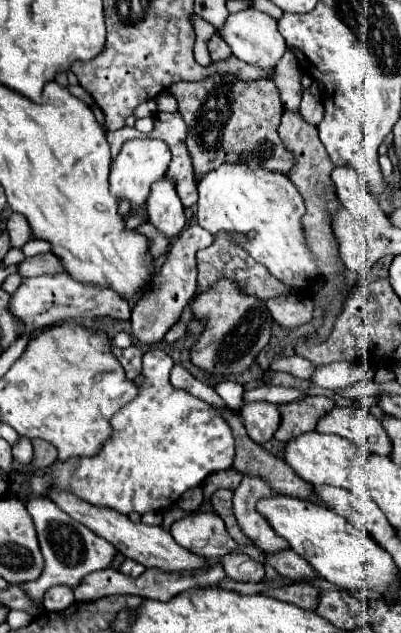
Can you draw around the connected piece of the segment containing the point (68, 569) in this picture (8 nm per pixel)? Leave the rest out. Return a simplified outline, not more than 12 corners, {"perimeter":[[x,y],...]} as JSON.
{"perimeter":[[19,495],[45,559],[39,579],[21,583],[41,613],[55,585],[77,587],[107,569],[117,551],[49,497]]}

